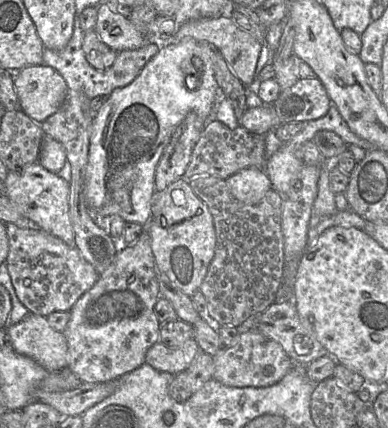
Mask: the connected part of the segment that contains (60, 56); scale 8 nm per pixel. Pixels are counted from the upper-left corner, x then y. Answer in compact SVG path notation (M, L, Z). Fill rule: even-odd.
M76 16L73 35L66 47L61 50L52 50L44 47L43 64L41 65L54 68L64 78L69 91L81 92L90 100L101 95L109 96L116 88L130 84L162 46L162 43L150 42L138 49L122 50L117 53L117 58L111 67L105 70L97 70L86 59L83 50L83 38L84 31L81 29L80 22Z

